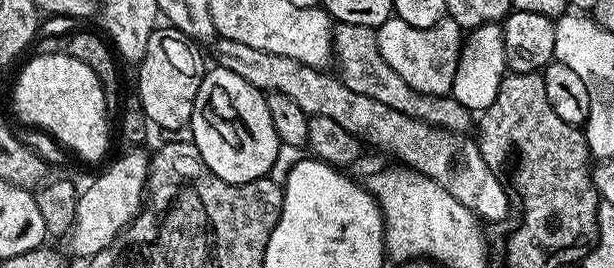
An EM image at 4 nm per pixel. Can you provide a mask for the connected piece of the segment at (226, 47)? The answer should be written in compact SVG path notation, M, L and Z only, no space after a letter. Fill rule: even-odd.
M226 37L214 40L211 48L217 60L214 62L220 68L243 75L247 83L266 94L278 93L295 99L296 105L303 107L310 117L335 119L344 130L362 142L398 157L402 166L439 183L443 191L455 195L455 199L459 199L459 203L463 203L463 207L467 207L482 222L501 221L508 215L510 190L507 185L505 190L496 171L485 162L488 161L486 154L481 152L476 140L471 141L464 134L429 125L411 115L403 115L403 111L395 111L395 107L387 107L387 103L379 103L379 99L371 99L371 95L359 95L359 91L351 91L351 87L342 83L340 76L333 74L332 77L329 71L307 67L307 63L299 63L299 59L271 55L271 51L255 51L255 47L246 47Z

